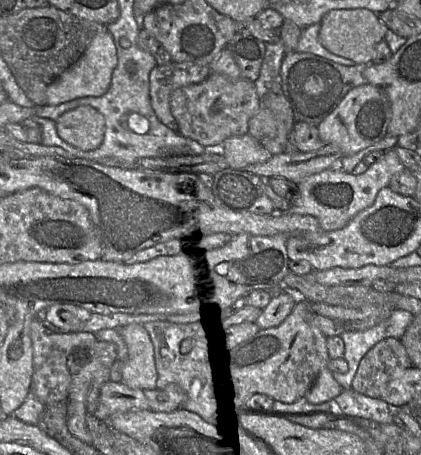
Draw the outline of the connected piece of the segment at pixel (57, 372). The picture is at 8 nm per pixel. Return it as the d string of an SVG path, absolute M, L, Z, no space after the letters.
M37 317L30 326L33 347L33 364L35 371L32 377L32 391L46 406L67 401L71 376L66 364L68 352L79 345L92 345L98 339L90 332L54 332L46 328Z

